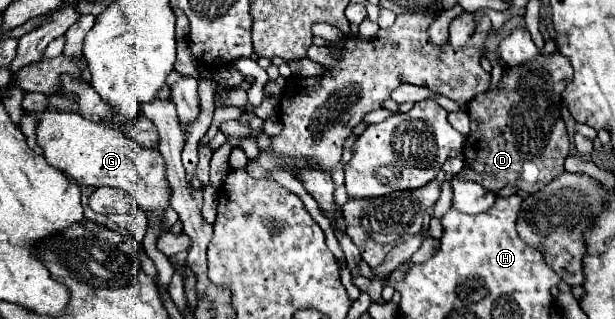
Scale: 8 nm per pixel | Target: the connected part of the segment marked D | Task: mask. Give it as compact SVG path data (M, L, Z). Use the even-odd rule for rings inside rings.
M560 53L548 59L538 57L528 65L506 67L494 91L482 93L468 103L472 125L464 145L464 169L458 179L476 181L488 191L518 185L526 193L536 193L561 175L565 171L570 140L558 109L562 105L566 79L570 77L572 65Z

